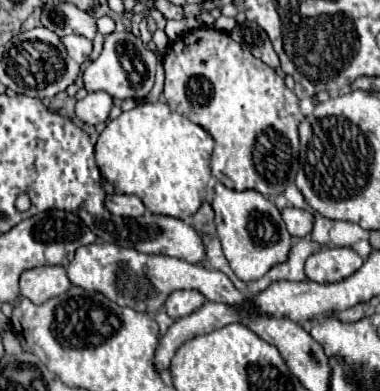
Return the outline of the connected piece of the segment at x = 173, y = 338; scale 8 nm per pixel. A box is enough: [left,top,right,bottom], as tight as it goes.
[154,301,242,373]

